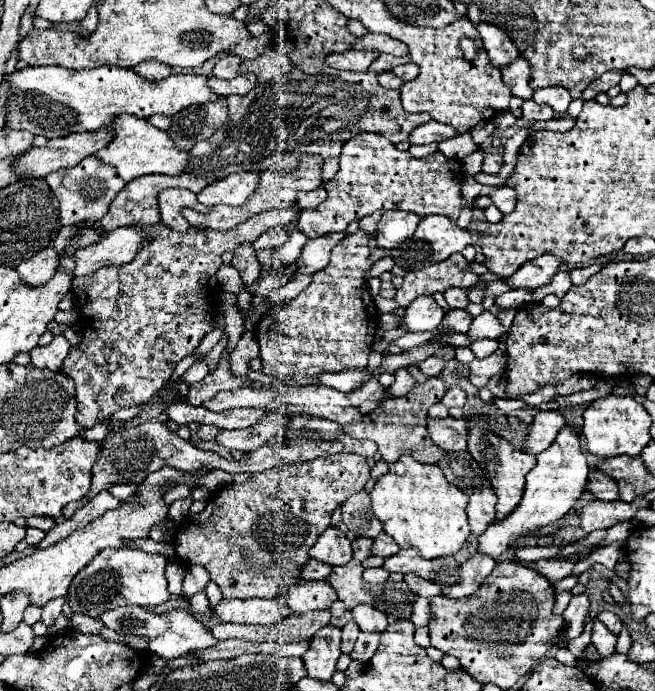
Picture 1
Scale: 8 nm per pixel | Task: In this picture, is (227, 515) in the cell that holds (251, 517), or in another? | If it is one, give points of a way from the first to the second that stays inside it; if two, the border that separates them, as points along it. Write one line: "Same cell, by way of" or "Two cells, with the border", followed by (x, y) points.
Same cell, by way of (237, 526), (229, 514)

